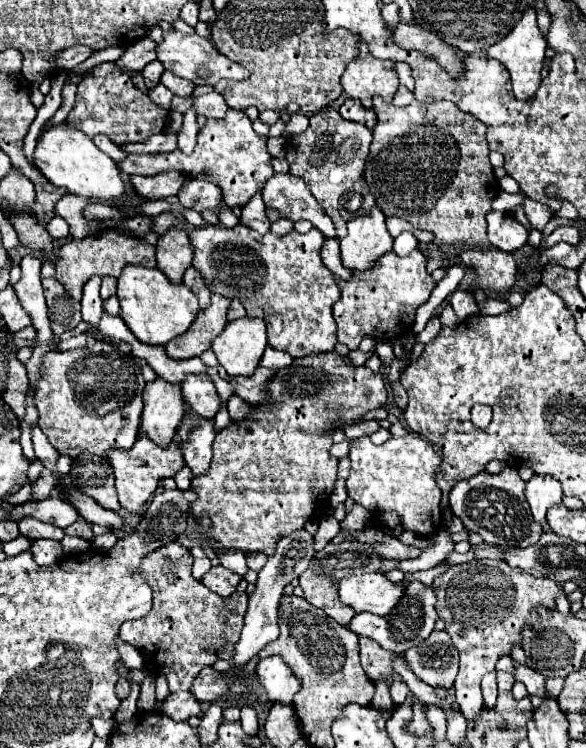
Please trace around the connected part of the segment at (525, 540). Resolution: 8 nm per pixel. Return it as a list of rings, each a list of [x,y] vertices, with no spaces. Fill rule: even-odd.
[[[506,466],[500,474],[478,474],[470,480],[458,482],[458,486],[450,492],[450,508],[454,516],[458,516],[466,530],[478,532],[484,542],[496,546],[512,546],[512,548],[526,548],[536,544],[542,532],[542,526],[532,520],[530,506],[524,498],[526,482],[518,476],[516,468]]]

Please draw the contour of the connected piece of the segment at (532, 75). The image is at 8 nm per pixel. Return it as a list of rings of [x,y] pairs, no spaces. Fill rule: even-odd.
[[[532,6],[524,12],[522,20],[514,26],[514,30],[504,40],[500,40],[498,44],[488,48],[488,56],[500,60],[506,66],[506,70],[510,72],[514,96],[518,100],[528,100],[530,96],[536,94],[536,90],[540,86],[540,80],[542,80],[540,72],[542,72],[542,66],[544,66],[546,48],[548,48],[548,44],[546,44],[546,38],[542,36],[542,32],[536,24],[536,10]]]

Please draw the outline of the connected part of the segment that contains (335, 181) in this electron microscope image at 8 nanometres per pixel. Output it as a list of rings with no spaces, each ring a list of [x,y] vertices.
[[[320,110],[310,116],[310,126],[306,132],[292,136],[286,148],[286,160],[290,164],[290,174],[300,176],[324,212],[332,218],[338,238],[346,234],[346,222],[338,214],[338,198],[358,180],[362,178],[368,146],[372,142],[372,132],[358,124],[344,120],[338,110]]]

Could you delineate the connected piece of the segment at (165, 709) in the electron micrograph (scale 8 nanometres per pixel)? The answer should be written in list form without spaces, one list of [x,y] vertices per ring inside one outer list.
[[[174,692],[162,704],[162,714],[168,714],[172,720],[188,720],[190,716],[198,716],[202,712],[200,702],[192,692]]]

